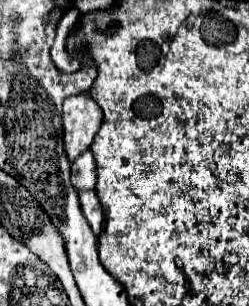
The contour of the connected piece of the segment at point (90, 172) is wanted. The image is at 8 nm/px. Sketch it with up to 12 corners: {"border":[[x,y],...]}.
{"border":[[91,149],[71,163],[77,191],[93,189],[97,167]]}

